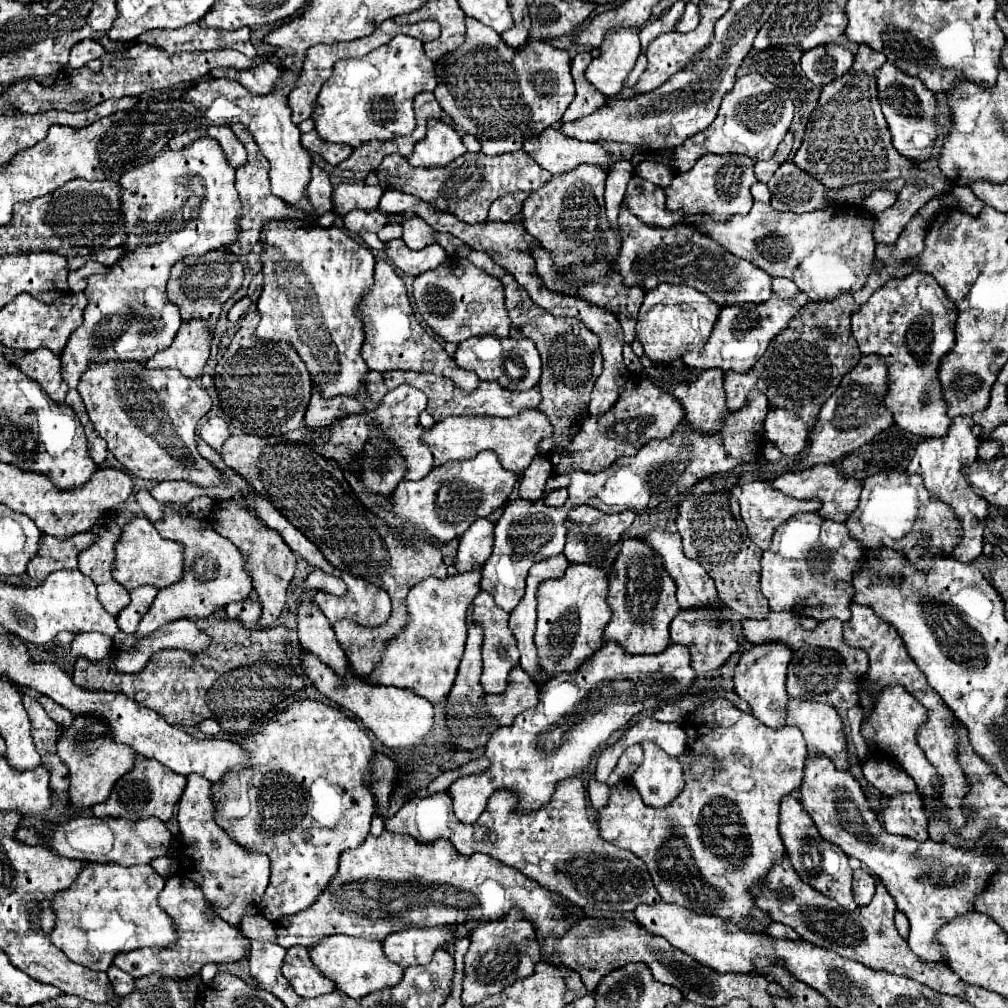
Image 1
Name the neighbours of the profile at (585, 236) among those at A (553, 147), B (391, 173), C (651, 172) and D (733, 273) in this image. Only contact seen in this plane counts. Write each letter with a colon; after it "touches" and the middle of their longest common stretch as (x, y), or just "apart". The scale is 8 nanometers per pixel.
A: touches (580, 165)
B: touches (542, 185)
C: apart
D: touches (619, 248)

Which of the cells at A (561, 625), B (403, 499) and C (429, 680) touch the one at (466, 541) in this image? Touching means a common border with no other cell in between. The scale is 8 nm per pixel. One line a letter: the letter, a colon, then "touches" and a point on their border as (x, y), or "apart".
A: apart
B: touches (472, 525)
C: touches (469, 571)

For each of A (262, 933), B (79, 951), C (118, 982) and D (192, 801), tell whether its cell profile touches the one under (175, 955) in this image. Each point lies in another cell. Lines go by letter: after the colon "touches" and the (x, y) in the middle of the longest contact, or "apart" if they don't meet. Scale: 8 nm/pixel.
A: touches (243, 934)
B: touches (165, 913)
C: touches (123, 970)
D: touches (206, 900)

